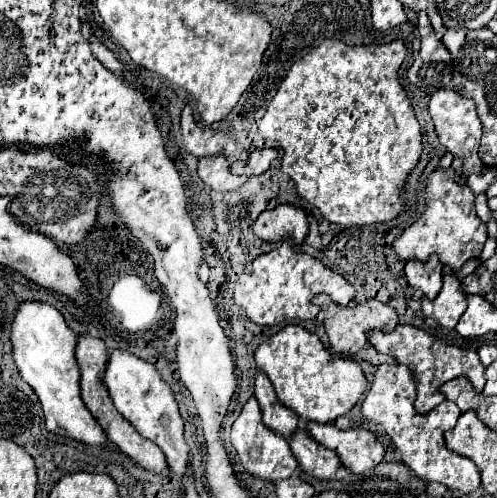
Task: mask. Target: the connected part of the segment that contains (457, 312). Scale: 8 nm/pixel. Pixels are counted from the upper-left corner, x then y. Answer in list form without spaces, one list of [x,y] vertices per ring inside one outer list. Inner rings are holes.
[[[455,275],[443,277],[443,287],[439,295],[433,299],[433,313],[431,317],[445,329],[453,329],[467,307],[465,295],[461,293],[459,279]]]

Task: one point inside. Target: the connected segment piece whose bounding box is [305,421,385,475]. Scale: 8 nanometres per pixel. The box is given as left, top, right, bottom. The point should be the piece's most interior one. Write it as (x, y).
(359, 450)

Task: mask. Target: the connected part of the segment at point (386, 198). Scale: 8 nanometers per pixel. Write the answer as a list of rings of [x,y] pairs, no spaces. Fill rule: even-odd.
[[[335,39],[323,41],[317,49],[293,63],[259,121],[261,135],[281,145],[281,169],[295,181],[299,197],[317,207],[329,223],[361,227],[391,221],[403,211],[399,191],[411,169],[417,165],[423,149],[421,127],[397,77],[397,69],[405,55],[407,47],[399,39],[383,47],[351,47]]]

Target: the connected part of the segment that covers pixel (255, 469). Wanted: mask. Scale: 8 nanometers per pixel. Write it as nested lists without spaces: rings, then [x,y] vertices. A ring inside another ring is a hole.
[[[251,397],[239,417],[235,419],[233,427],[231,427],[231,443],[241,459],[241,465],[255,477],[255,479],[263,479],[263,481],[279,481],[279,479],[287,479],[297,471],[297,461],[289,449],[287,439],[283,439],[281,435],[269,431],[263,421],[261,421],[261,409],[257,405],[257,399]]]

